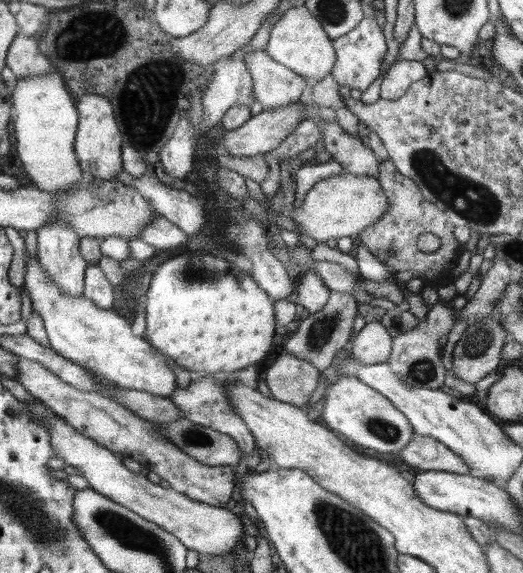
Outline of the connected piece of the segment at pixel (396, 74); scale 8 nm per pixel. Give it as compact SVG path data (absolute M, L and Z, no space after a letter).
M401 60L391 65L381 84L380 98L397 100L407 92L415 82L422 80L428 73L422 61Z

